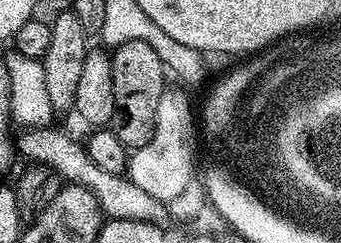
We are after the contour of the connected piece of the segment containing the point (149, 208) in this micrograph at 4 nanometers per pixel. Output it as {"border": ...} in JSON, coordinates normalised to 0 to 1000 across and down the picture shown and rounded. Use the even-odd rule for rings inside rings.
{"border":[[[167,523],[147,527],[94,527],[65,543],[65,564],[50,580],[50,613],[82,650],[88,667],[109,667],[132,675],[152,708],[173,724],[179,720],[194,749],[235,753],[243,770],[255,770],[284,811],[293,852],[305,881],[323,901],[343,905],[419,905],[428,918],[449,918],[457,926],[475,922],[475,905],[490,893],[487,848],[455,811],[443,811],[437,794],[428,794],[422,778],[411,778],[405,761],[396,761],[375,724],[331,720],[296,700],[284,679],[273,675],[267,650],[261,650],[252,601],[232,576],[232,584],[196,556],[185,539],[167,535]]]}

